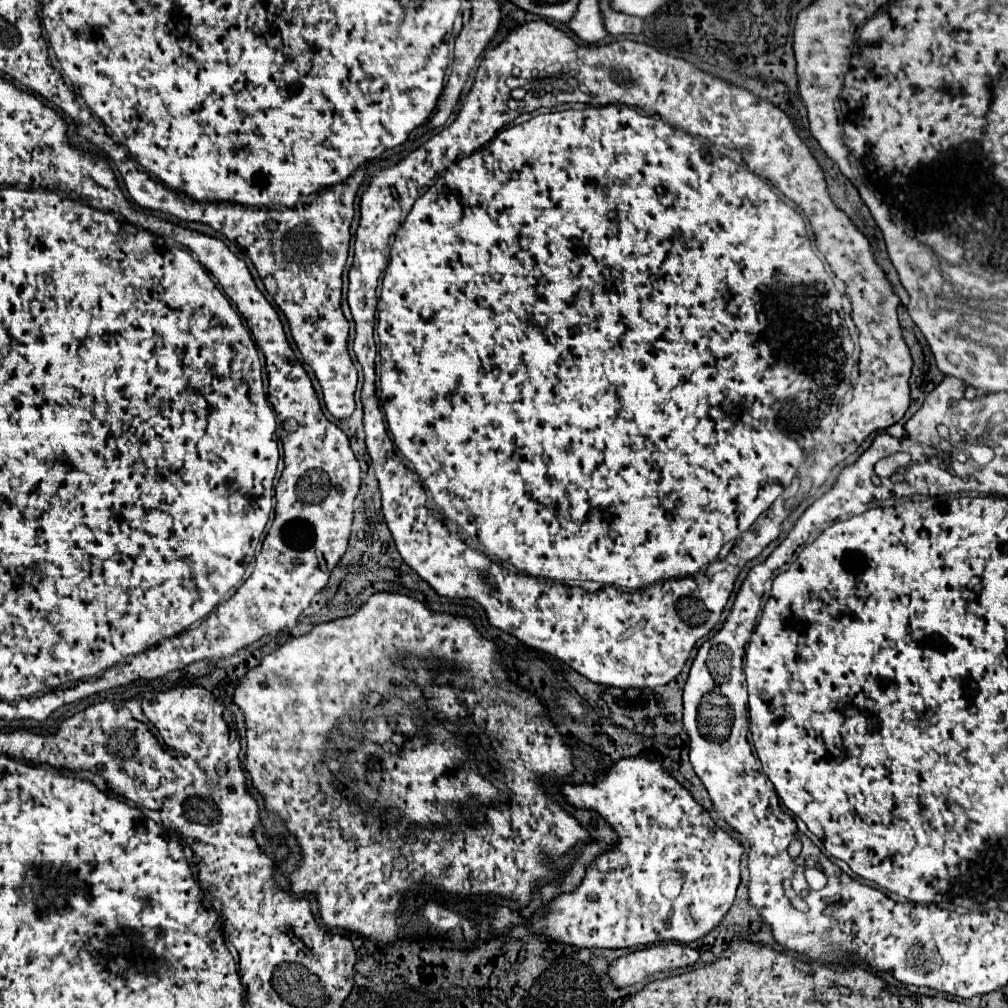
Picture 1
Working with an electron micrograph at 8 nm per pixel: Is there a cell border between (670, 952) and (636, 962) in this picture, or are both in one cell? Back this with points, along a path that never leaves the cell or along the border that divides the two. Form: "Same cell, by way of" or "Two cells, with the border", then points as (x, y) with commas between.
Same cell, by way of (644, 965)

